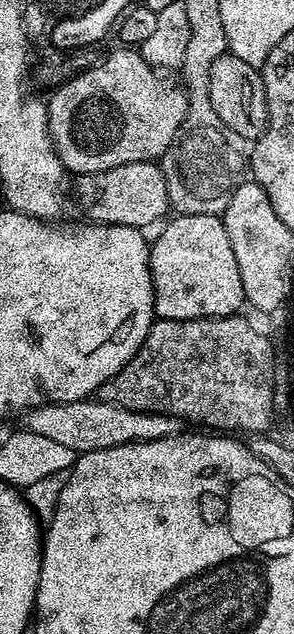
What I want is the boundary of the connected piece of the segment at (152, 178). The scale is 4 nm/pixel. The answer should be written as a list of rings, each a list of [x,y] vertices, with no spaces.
[[[154,161],[125,163],[112,170],[80,173],[74,180],[81,203],[88,206],[88,216],[94,223],[129,225],[144,229],[170,211],[168,191],[162,167]]]

